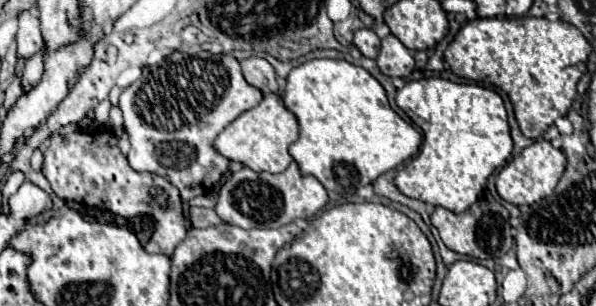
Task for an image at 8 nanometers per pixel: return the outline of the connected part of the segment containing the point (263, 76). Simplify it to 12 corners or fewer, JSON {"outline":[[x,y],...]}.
{"outline":[[263,57],[241,61],[245,79],[267,93],[277,93],[277,75]]}

